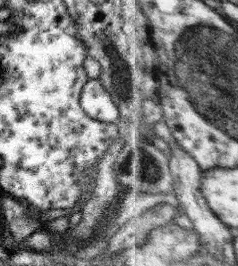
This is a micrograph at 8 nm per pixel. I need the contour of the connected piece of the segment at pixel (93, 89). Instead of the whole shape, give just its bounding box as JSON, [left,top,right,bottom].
[80,79,120,123]

